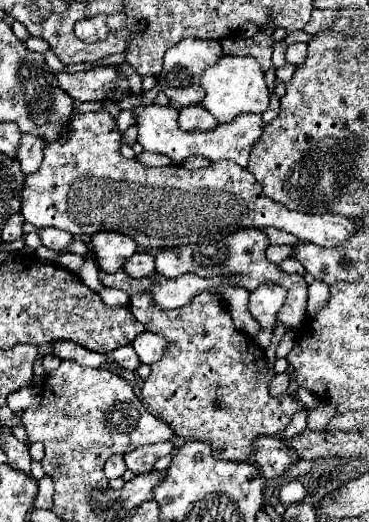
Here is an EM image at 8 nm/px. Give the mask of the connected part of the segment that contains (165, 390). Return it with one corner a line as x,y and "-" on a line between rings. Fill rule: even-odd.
135,293
131,295
129,309
145,325
147,331
159,333
173,343
169,345
161,361
151,365
151,375
143,385
143,399
149,403
153,413
161,417
177,435
207,443
217,459
247,461
253,453
253,439
261,435
281,433
289,425
291,417
297,411
305,409
295,397
283,395
275,399
269,395
269,379
275,377
275,373
267,367
265,351
253,339
233,327
231,315
227,311
221,311
223,307
219,305
217,297
213,297
213,293
199,293
193,305
167,311
159,309
159,305
153,305
153,299
149,295

